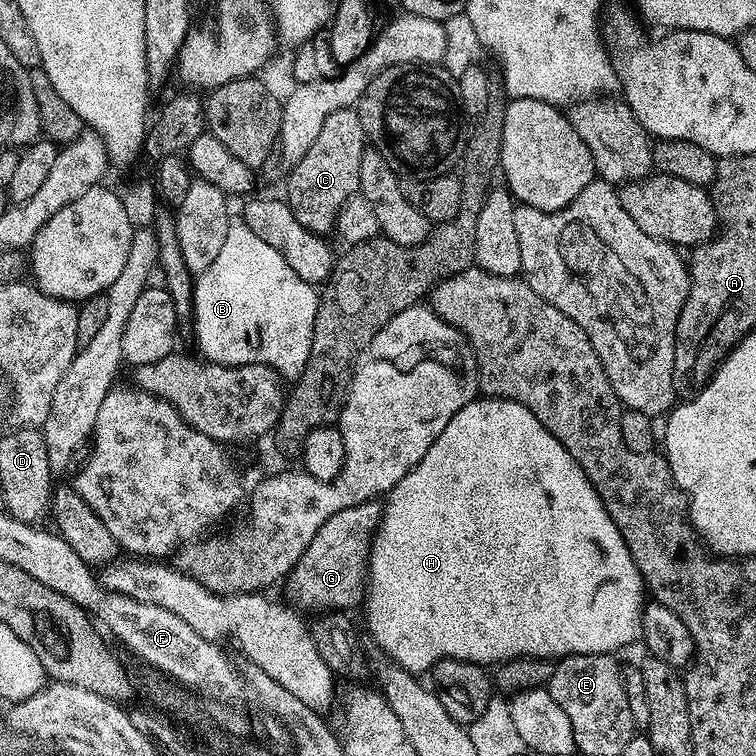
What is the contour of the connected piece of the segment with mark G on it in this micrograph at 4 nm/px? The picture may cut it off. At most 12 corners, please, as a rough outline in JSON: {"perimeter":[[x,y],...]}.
{"perimeter":[[368,500],[326,518],[286,577],[312,614],[366,596],[382,508]]}

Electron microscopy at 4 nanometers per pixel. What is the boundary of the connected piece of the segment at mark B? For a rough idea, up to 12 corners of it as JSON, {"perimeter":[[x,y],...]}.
{"perimeter":[[229,223],[194,287],[203,359],[303,366],[317,289]]}

